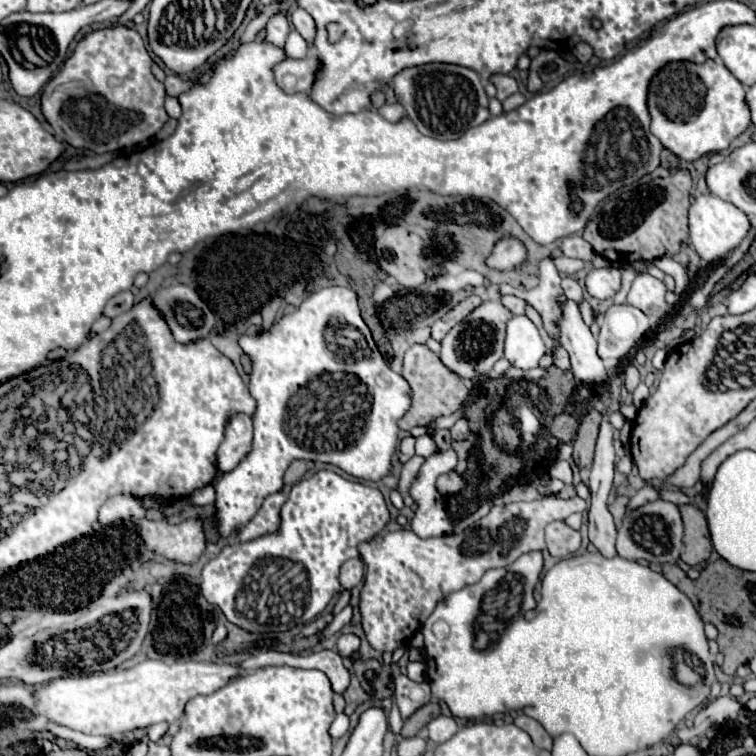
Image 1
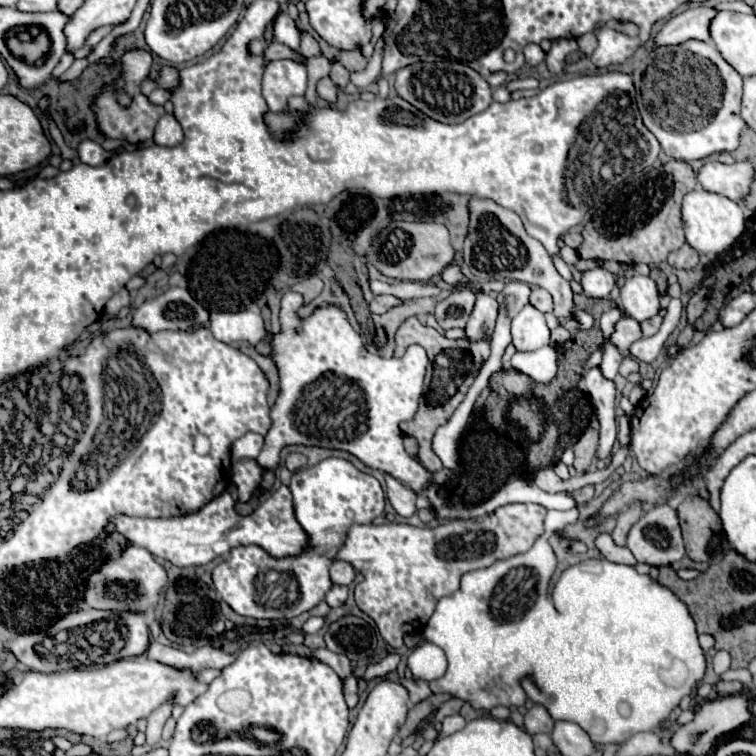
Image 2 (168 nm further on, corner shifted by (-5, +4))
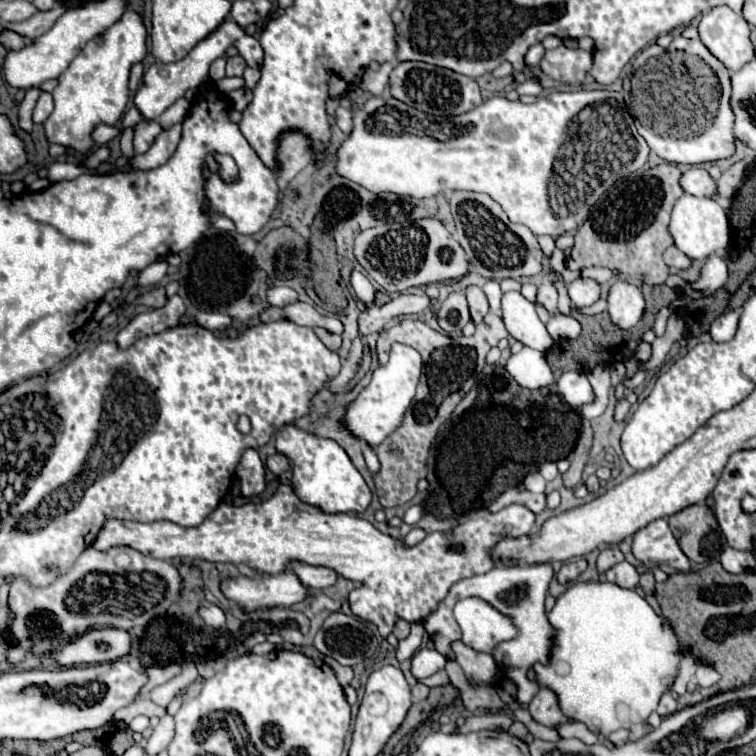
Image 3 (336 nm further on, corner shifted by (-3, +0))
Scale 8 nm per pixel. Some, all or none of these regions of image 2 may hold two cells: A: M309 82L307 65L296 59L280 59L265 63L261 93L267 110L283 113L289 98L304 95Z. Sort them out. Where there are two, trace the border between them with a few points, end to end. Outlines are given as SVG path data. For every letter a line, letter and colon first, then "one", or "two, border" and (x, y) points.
A: one

